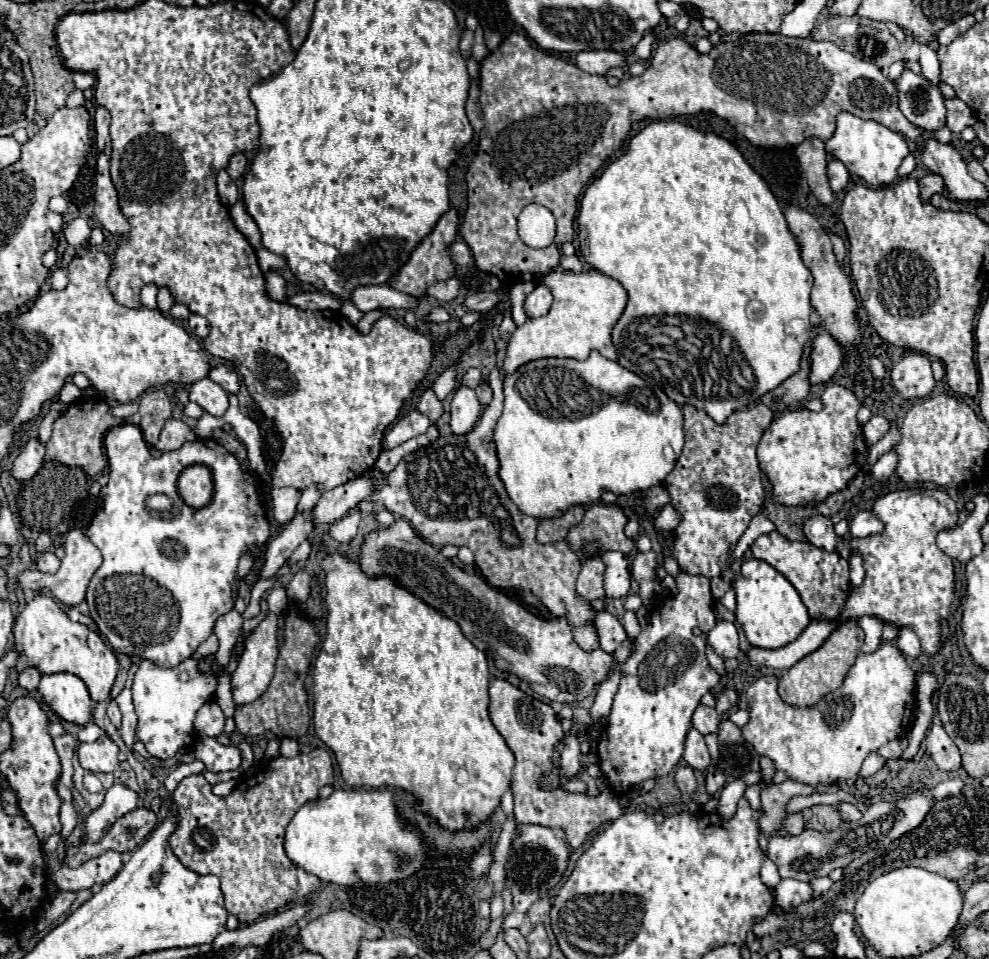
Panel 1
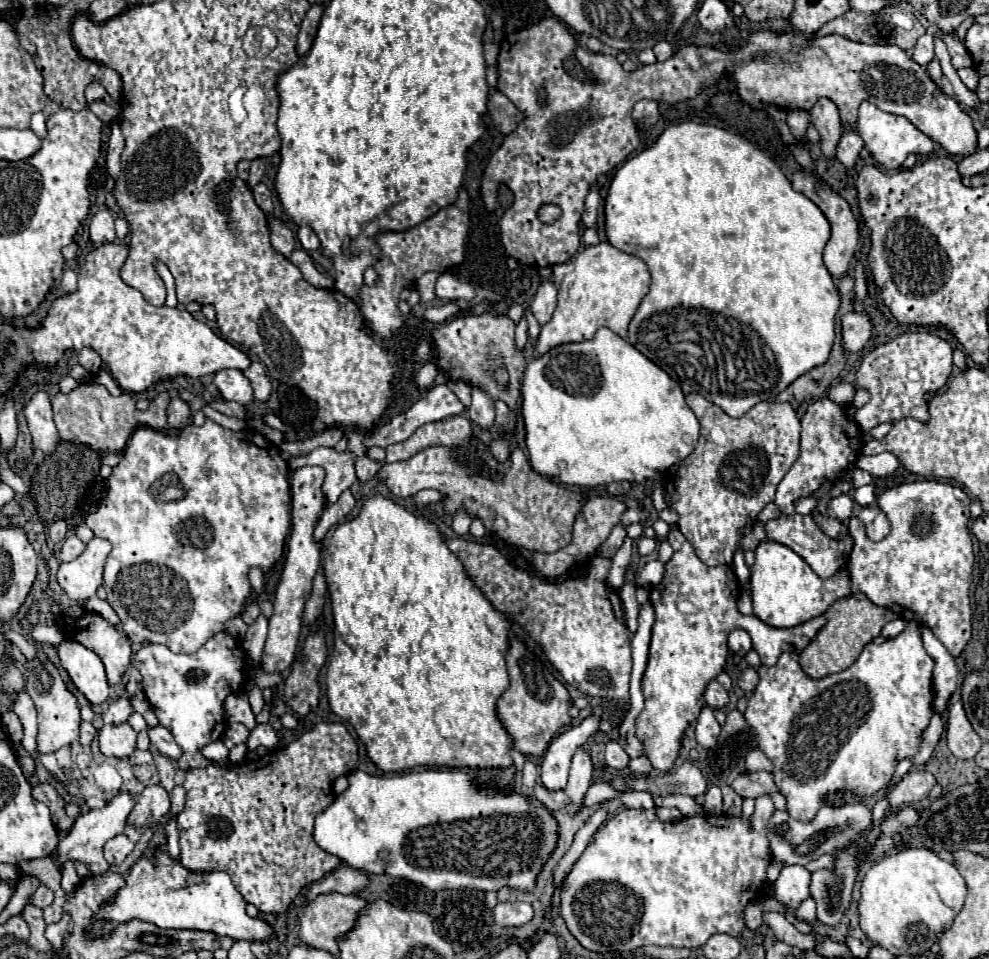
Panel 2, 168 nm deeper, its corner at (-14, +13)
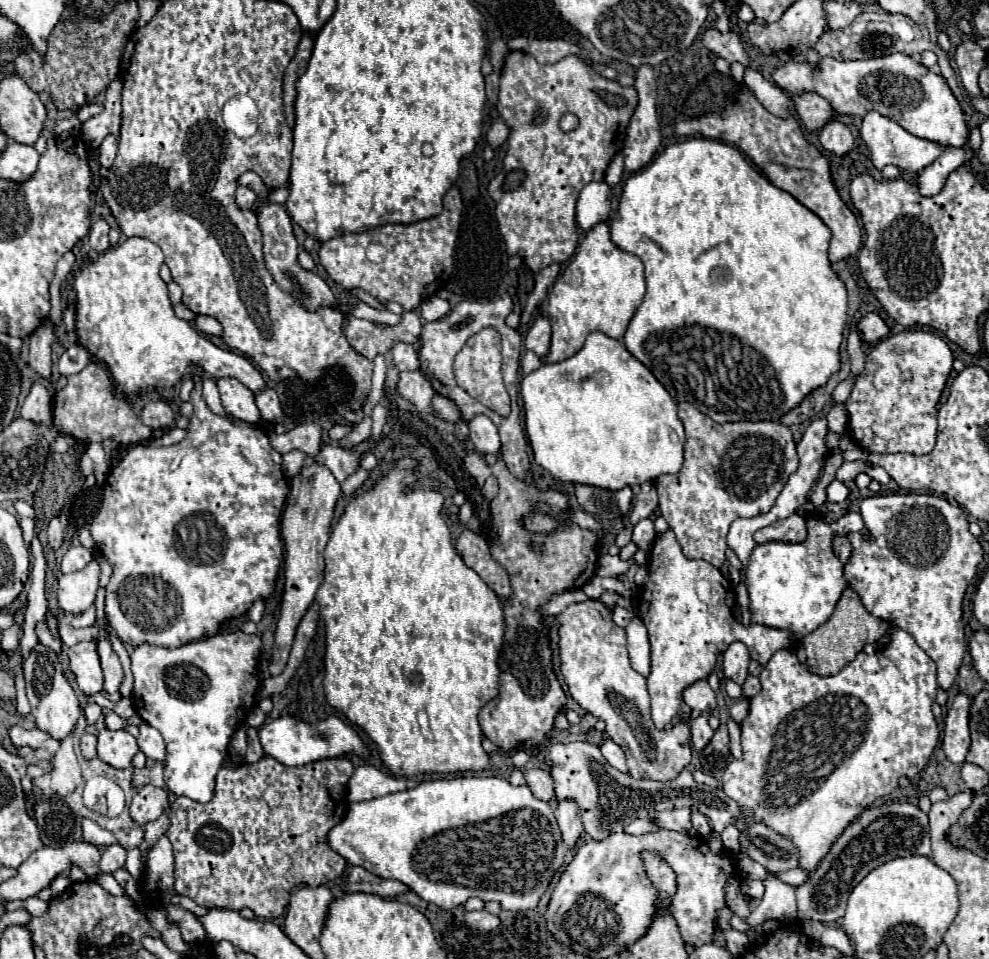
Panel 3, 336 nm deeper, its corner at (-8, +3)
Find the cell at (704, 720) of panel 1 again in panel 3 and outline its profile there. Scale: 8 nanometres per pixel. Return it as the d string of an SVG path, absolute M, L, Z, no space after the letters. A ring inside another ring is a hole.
M699 679L691 685L687 685L683 689L683 701L691 707L693 713L705 713L705 711L713 711L717 707L715 701L715 693L709 687L709 683L705 679Z

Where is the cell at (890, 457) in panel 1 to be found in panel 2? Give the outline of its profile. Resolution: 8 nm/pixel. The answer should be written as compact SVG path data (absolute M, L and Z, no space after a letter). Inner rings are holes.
M879 453L879 455L873 455L873 457L867 457L867 455L861 455L859 461L855 463L855 467L875 475L875 477L887 477L887 475L893 475L897 469L899 469L901 461L895 453Z

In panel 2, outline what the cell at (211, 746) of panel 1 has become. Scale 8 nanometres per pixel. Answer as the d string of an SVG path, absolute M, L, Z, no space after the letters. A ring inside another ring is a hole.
M257 725L251 733L249 733L249 739L247 739L247 755L245 759L253 759L257 755L257 749L259 747L277 747L277 733L271 729L271 725Z

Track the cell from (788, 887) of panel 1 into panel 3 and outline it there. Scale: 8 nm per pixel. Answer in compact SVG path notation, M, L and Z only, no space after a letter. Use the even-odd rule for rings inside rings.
M767 875L767 879L765 879L765 895L763 895L761 903L743 921L755 933L763 933L763 923L767 919L777 919L781 923L791 923L797 919L795 889L787 883L781 883L773 875Z

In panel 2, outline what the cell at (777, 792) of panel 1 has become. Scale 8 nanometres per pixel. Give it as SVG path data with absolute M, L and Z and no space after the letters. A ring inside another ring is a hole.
M753 749L747 757L745 757L745 765L749 771L759 771L759 769L765 769L765 771L773 771L773 763L765 757L765 753L761 749Z

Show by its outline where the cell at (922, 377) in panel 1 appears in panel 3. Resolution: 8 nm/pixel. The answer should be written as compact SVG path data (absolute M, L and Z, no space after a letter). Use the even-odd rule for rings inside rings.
M911 329L881 339L865 359L863 371L857 375L849 399L845 401L849 413L851 439L869 453L911 453L927 455L935 447L937 435L937 403L947 377L953 369L953 353L937 333Z

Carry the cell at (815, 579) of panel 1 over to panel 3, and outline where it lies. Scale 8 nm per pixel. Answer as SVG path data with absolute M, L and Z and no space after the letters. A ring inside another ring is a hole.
M797 513L789 515L787 519L775 521L769 527L763 527L755 531L753 539L757 543L767 543L767 541L785 541L785 543L801 543L807 539L807 529L805 529L805 519Z

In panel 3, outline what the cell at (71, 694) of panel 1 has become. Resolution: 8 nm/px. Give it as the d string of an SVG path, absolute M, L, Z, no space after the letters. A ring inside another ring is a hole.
M81 641L67 649L69 669L75 673L75 681L83 695L93 695L103 691L103 671L99 665L97 643Z

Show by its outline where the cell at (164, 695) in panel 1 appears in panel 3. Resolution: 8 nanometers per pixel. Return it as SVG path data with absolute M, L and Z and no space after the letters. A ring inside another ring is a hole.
M233 631L175 649L143 643L131 651L135 675L133 707L165 739L165 785L175 795L185 795L199 803L211 801L215 775L229 755L231 735L257 703L259 649L259 635Z

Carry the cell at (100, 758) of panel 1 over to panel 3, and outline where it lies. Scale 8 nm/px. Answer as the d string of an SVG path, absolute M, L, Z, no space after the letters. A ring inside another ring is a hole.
M101 729L97 737L99 737L97 753L99 753L101 761L109 763L115 769L131 767L131 759L139 751L137 739L131 733Z

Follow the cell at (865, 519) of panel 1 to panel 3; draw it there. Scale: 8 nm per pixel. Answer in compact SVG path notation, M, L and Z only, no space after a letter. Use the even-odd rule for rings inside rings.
M849 511L831 523L809 513L807 527L809 535L803 543L769 541L757 545L745 573L751 623L785 629L797 641L831 617L843 589L847 587L847 579L843 579L843 563L833 555L833 537L865 529L861 515L855 511Z

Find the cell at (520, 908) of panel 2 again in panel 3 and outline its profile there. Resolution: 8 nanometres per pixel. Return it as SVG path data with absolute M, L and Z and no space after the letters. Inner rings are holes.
M485 909L481 911L465 911L465 921L469 927L475 927L479 931L493 931L499 925L499 917L487 913Z

